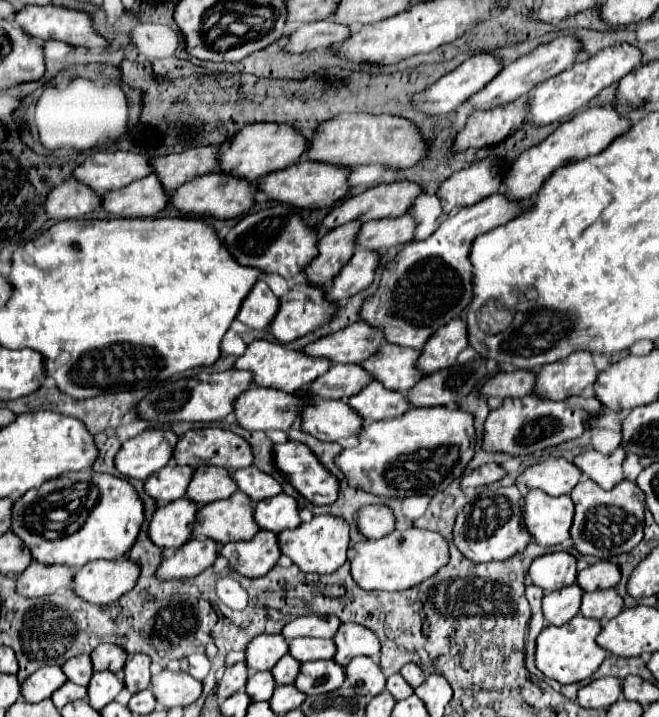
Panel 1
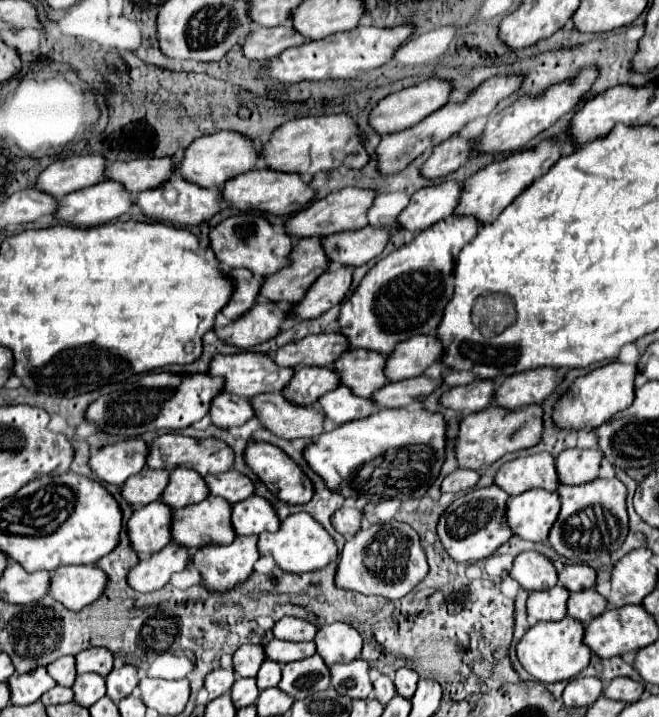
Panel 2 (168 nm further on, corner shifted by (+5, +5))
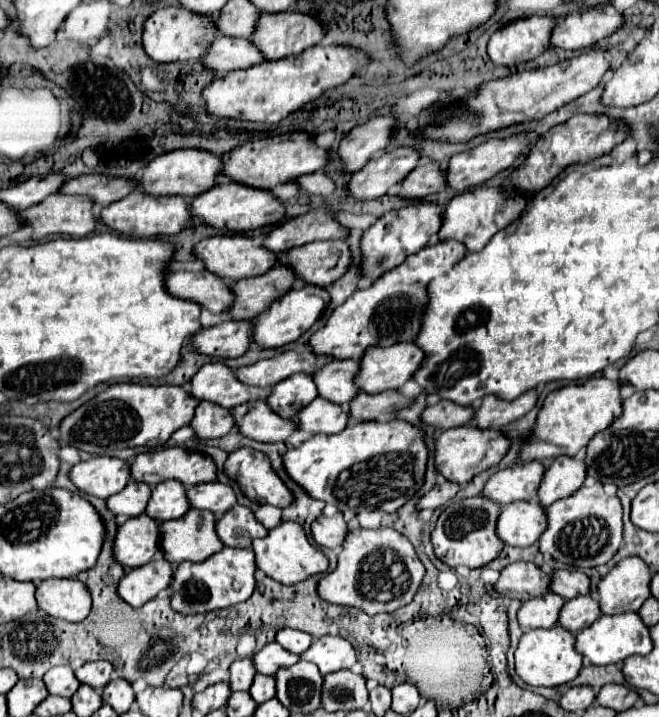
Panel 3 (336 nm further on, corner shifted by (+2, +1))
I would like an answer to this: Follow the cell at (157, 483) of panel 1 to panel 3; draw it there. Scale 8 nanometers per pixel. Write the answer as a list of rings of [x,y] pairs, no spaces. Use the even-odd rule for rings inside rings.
[[[128,481],[128,485],[106,499],[108,511],[112,511],[114,517],[136,517],[142,515],[146,509],[146,503],[150,499],[150,485],[142,485],[136,481]]]

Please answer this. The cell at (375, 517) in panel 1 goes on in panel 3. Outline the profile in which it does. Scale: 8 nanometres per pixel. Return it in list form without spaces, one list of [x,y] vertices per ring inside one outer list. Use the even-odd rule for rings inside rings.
[[[336,513],[332,517],[318,517],[312,523],[312,539],[316,541],[316,545],[320,547],[328,547],[328,549],[338,549],[348,533],[346,529],[346,521],[342,513]]]

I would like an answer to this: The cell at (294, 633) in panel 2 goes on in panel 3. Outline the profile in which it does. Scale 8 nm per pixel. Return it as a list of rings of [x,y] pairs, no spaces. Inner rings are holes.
[[[282,629],[276,633],[276,641],[290,653],[300,655],[302,651],[306,651],[312,643],[312,637],[306,635],[304,631],[296,631],[296,629]]]

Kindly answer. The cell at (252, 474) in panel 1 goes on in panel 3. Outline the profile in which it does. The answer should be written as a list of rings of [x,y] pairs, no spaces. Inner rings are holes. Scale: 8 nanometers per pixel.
[[[218,481],[192,485],[186,489],[186,497],[190,501],[190,509],[212,511],[216,517],[220,517],[222,513],[236,505],[236,495],[232,487]]]

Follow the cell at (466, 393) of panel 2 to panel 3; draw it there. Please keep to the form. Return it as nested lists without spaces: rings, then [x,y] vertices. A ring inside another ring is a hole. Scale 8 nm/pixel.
[[[438,401],[436,405],[426,407],[420,417],[422,417],[422,423],[446,431],[446,429],[452,429],[452,427],[466,425],[474,417],[474,409],[454,405],[452,401]]]

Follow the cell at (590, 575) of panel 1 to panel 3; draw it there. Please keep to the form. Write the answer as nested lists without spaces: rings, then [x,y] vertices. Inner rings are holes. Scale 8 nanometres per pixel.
[[[558,569],[558,571],[554,571],[554,575],[550,579],[550,591],[568,601],[578,595],[588,595],[590,579],[580,571]]]

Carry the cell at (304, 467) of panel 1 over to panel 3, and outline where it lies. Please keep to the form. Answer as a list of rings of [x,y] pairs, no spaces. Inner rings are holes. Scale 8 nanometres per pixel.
[[[250,447],[236,449],[224,463],[224,473],[238,483],[242,493],[256,503],[268,503],[274,507],[286,507],[294,501],[288,487],[272,471],[270,461],[264,453]]]

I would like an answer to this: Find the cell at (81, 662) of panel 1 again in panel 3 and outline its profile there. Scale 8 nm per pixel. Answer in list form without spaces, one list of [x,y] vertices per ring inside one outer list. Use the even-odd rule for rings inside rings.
[[[60,665],[54,667],[46,673],[44,677],[44,685],[48,689],[50,695],[60,695],[60,697],[72,697],[72,693],[76,693],[76,689],[80,687],[80,681],[76,679],[72,667],[68,665]]]

